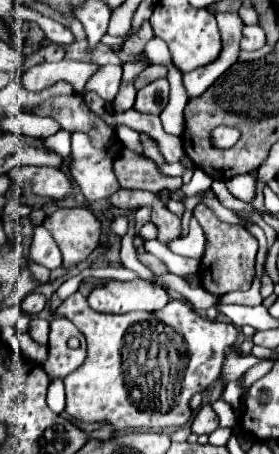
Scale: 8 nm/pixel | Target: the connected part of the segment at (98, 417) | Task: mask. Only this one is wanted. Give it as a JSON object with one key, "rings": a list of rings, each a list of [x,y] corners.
{"rings":[[[74,292],[60,304],[56,314],[70,318],[70,322],[74,322],[74,326],[78,326],[88,340],[88,356],[84,364],[64,378],[66,414],[80,422],[108,422],[114,432],[148,432],[184,426],[192,416],[188,400],[216,382],[224,360],[224,348],[234,346],[240,334],[236,326],[202,318],[198,312],[176,300],[168,302],[158,312],[102,314],[92,310],[80,292]]]}

